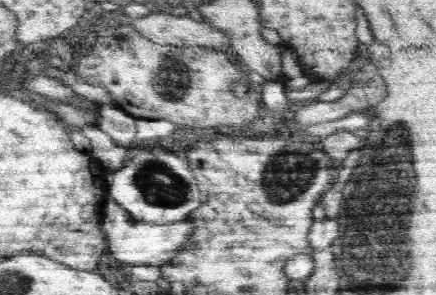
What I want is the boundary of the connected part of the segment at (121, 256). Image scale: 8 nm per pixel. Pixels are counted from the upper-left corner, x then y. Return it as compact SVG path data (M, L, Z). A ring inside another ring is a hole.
M105 199L105 219L100 226L106 237L107 250L121 263L129 265L153 265L163 266L169 263L173 257L177 257L179 251L185 249L189 239L193 237L193 222L191 218L165 225L144 225L139 223L129 211L118 205L113 199Z

